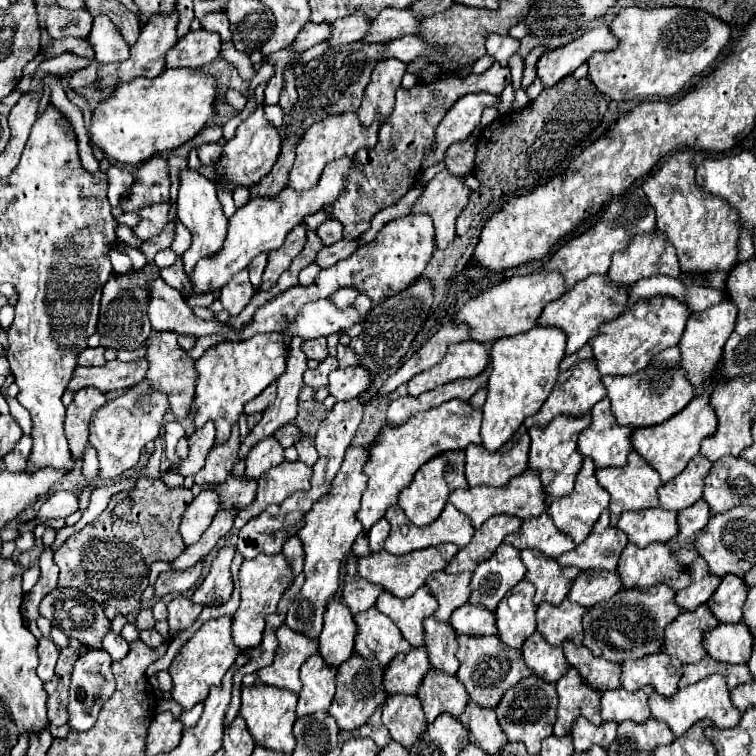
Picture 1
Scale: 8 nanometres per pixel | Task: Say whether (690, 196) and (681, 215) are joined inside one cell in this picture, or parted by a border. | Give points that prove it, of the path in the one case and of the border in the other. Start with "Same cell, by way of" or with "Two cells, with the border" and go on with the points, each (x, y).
Same cell, by way of (693, 217)

